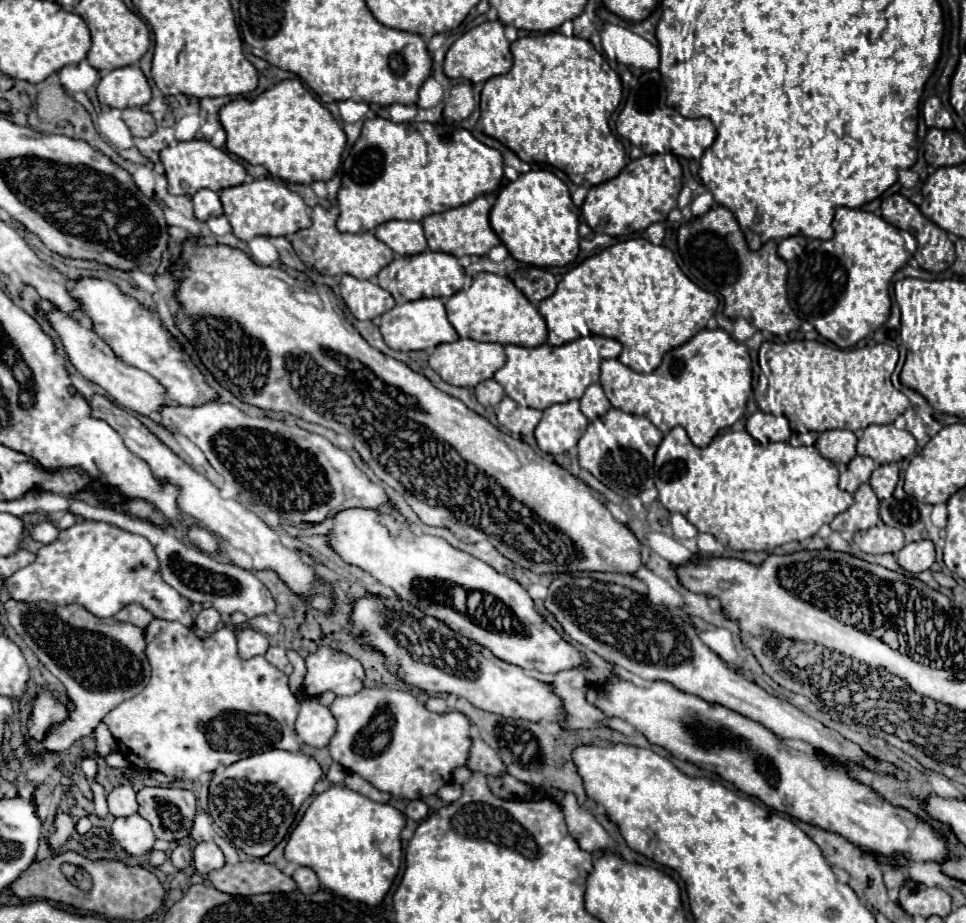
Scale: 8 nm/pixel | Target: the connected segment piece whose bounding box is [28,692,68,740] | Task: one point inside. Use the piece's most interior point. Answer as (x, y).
(47, 711)

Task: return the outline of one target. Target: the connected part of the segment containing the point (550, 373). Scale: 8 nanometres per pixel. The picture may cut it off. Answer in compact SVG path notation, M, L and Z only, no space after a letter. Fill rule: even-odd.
M598 335L578 338L564 346L542 344L536 348L522 348L510 344L506 346L506 364L494 374L494 380L504 388L506 396L510 396L520 406L546 410L558 402L578 400L590 384L598 382L600 360L618 358L620 352L622 344L618 340Z

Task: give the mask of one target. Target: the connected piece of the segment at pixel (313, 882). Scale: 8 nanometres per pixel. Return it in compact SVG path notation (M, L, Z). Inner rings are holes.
M306 866L296 868L296 872L292 874L292 878L294 878L294 882L296 882L296 886L298 886L300 892L314 894L314 892L320 890L320 880L318 880L316 872L310 870L310 868L306 868Z

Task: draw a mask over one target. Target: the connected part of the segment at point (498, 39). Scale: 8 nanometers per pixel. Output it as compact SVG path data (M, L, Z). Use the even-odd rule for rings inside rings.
M500 20L484 22L468 32L464 32L446 52L444 58L444 74L448 78L466 78L470 82L486 82L492 76L506 74L512 68L512 52L510 42L504 36L504 24Z

